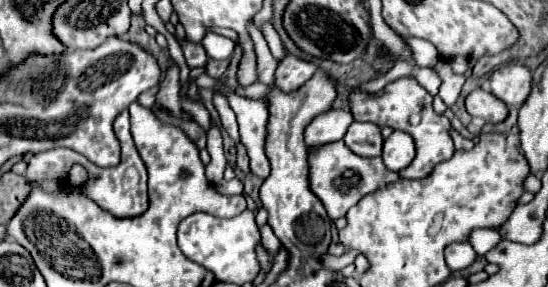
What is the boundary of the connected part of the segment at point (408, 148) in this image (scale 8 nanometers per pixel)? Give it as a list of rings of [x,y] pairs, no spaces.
[[[395,130],[383,144],[383,162],[389,170],[403,170],[415,158],[415,144],[407,132]]]

